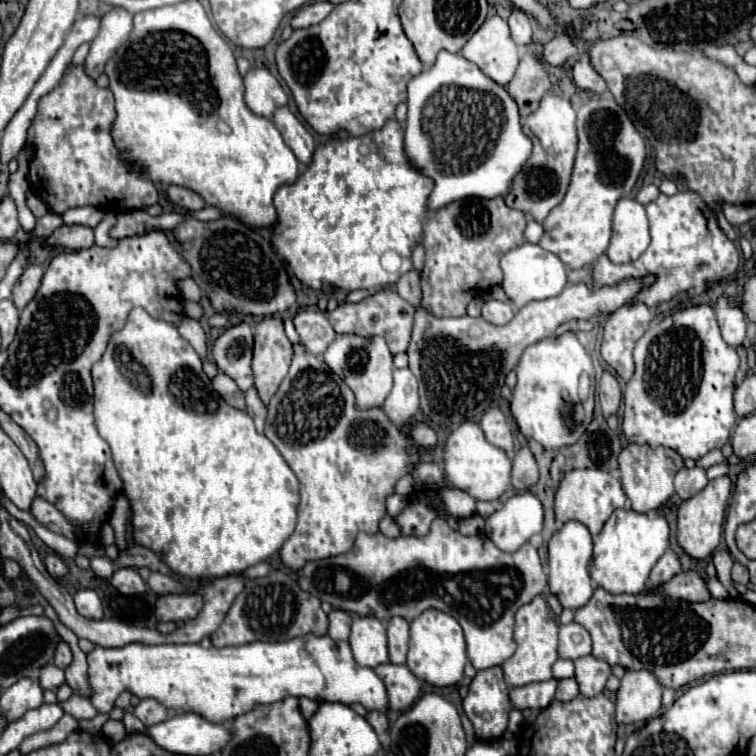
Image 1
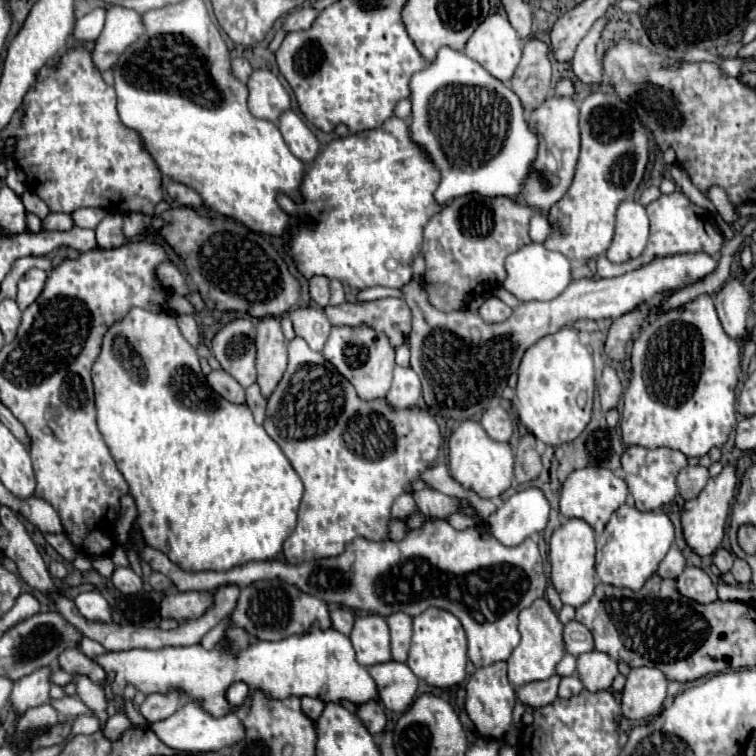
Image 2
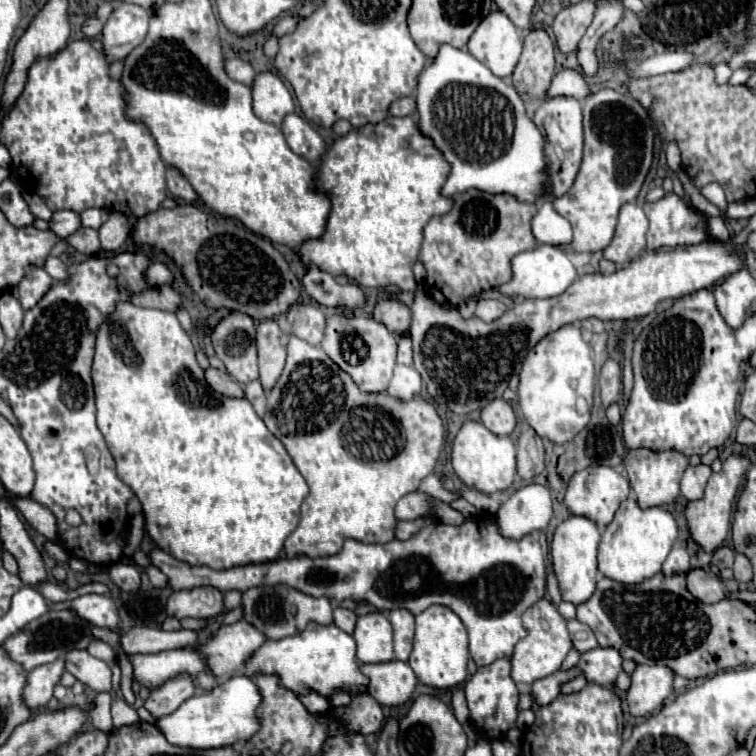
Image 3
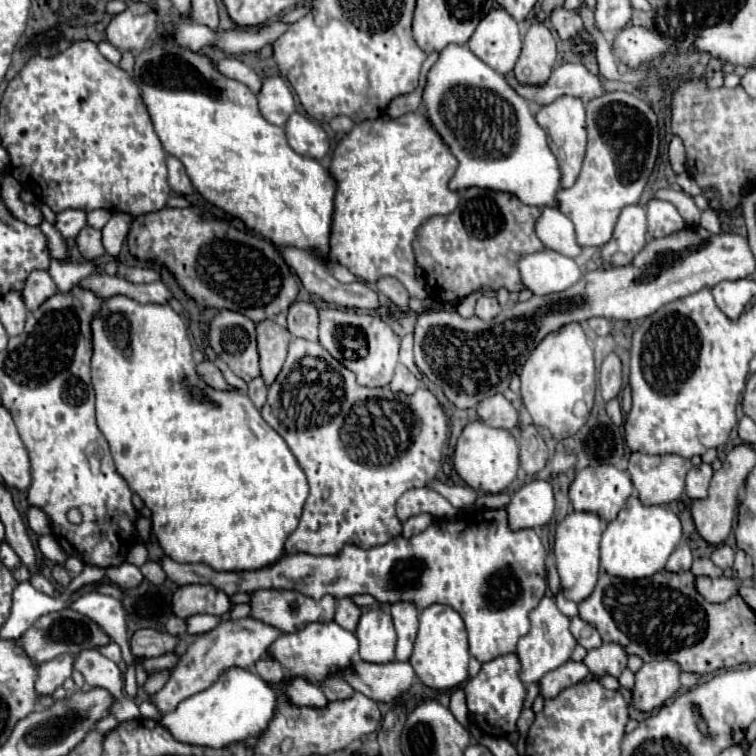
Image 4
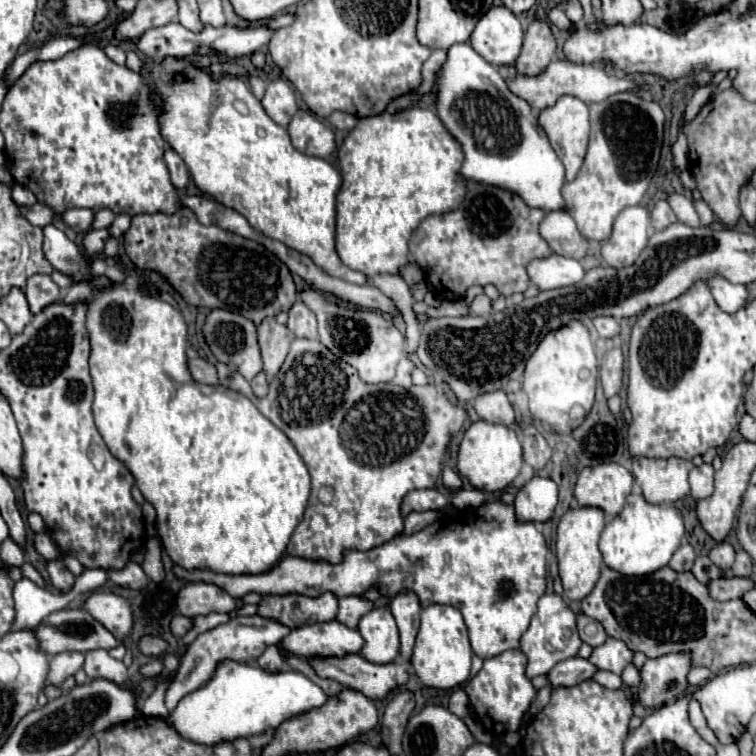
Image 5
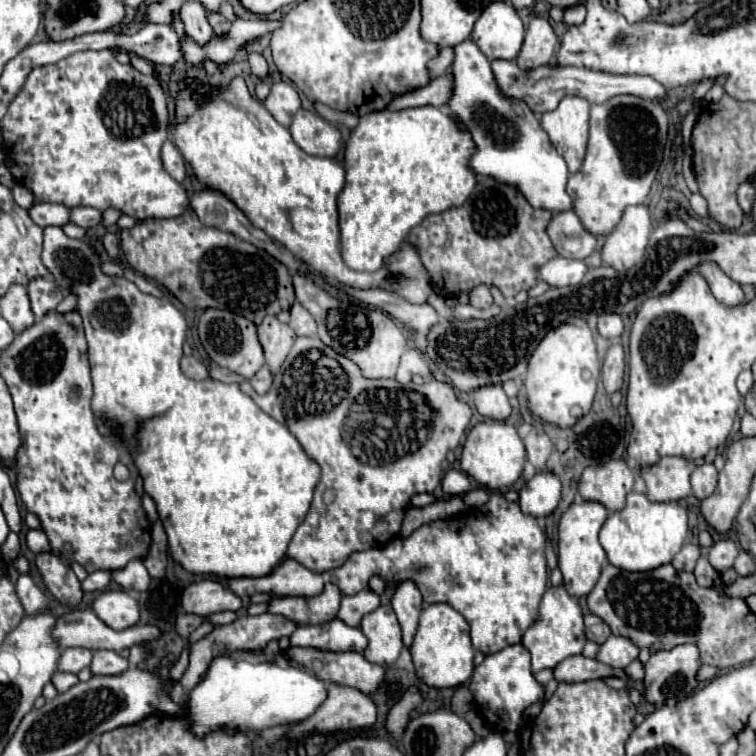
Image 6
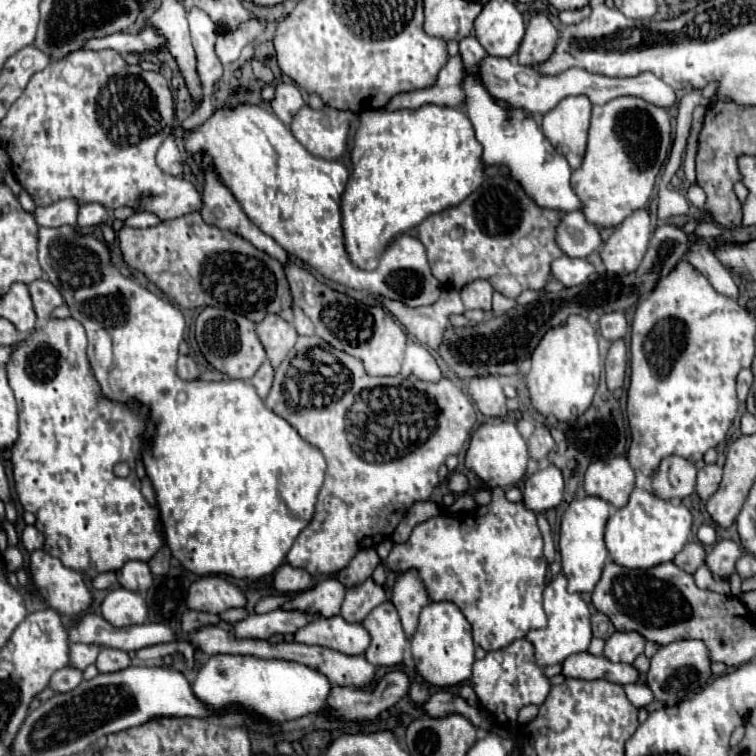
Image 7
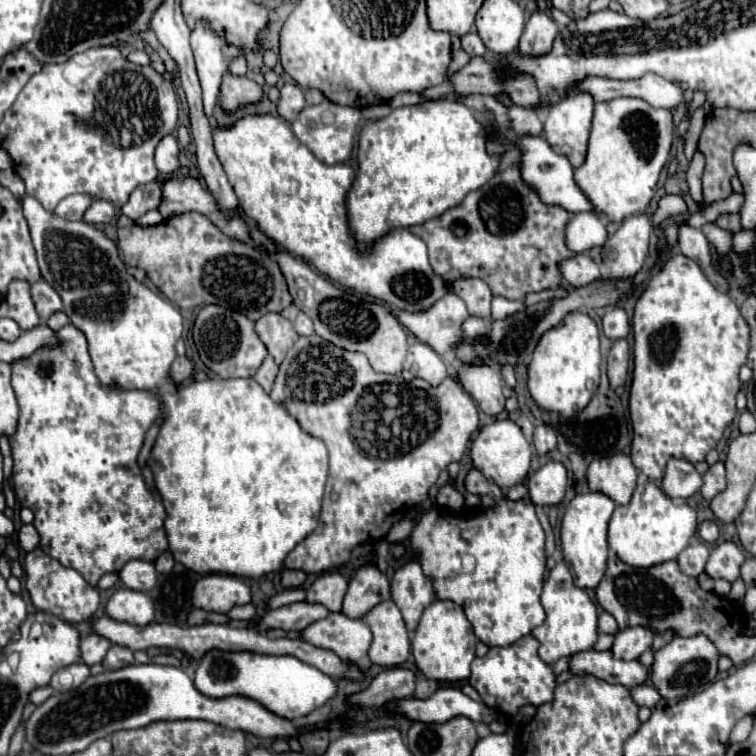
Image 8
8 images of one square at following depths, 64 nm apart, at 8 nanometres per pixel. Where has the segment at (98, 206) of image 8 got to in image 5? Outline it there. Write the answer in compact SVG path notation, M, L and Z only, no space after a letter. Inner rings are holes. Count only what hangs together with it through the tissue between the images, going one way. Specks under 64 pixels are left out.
M72 208L62 214L62 222L70 226L76 234L82 234L92 226L92 214L94 212L88 208Z

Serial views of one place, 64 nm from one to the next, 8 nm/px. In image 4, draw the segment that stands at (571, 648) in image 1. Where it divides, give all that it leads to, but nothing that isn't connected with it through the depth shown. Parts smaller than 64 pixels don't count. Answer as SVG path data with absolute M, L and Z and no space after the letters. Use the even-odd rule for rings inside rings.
M578 616L572 618L572 624L570 624L570 632L572 636L576 638L576 642L586 648L586 650L592 650L592 648L598 648L602 644L600 640L600 634L596 632L596 628L592 628L588 622L580 620Z

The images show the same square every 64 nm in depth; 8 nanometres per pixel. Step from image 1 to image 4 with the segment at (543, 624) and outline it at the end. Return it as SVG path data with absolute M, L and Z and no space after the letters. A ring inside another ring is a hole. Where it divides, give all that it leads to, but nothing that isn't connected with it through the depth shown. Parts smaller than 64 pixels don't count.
M544 596L540 600L540 604L528 612L528 620L530 620L530 632L528 632L528 636L518 640L518 648L516 648L516 654L520 660L520 680L524 684L538 682L540 676L560 668L564 662L568 662L568 658L576 646L576 640L570 634L570 618L566 618L558 610L554 598Z

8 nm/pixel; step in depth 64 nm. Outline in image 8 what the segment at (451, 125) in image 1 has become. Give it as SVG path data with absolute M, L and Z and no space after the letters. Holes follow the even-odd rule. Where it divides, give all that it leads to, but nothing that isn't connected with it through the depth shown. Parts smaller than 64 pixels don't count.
M468 32L468 36L462 36L462 50L468 56L484 56L486 54L486 48L476 32ZM484 122L484 134L486 134L488 154L500 154L502 156L502 154L506 154L510 150L516 150L518 152L518 162L516 164L520 168L520 176L522 176L522 180L532 190L536 190L536 194L540 196L540 200L544 204L562 206L570 214L592 210L592 204L580 192L580 188L576 186L576 182L572 178L574 168L568 162L568 158L562 156L562 154L556 154L542 136L534 136L534 134L514 134L514 136L508 136L504 132L498 132L498 128L492 122Z

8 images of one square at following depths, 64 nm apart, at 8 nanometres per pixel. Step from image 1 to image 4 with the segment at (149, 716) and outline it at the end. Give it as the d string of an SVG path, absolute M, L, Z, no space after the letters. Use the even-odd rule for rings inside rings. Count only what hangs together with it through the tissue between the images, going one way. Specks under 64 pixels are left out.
M242 618L242 620L226 620L218 624L214 630L202 634L182 656L178 668L172 672L168 682L164 684L162 690L158 690L154 696L150 696L150 702L158 708L160 714L172 712L182 700L188 696L202 692L204 688L210 688L228 668L244 668L250 670L266 652L266 648L280 636L276 628L252 620L252 618Z

